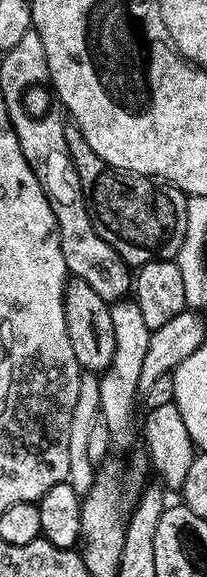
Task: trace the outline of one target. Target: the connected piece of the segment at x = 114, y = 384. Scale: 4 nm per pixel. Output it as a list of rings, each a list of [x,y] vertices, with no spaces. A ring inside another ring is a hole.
[[[124,298],[121,300],[114,301],[111,304],[111,313],[113,314],[113,339],[117,342],[117,350],[113,350],[113,362],[107,368],[107,371],[99,376],[99,389],[101,390],[101,406],[99,407],[101,413],[102,423],[109,426],[109,434],[111,435],[112,445],[119,446],[119,444],[127,444],[135,436],[135,400],[137,404],[137,397],[140,395],[139,383],[141,382],[141,365],[143,359],[145,359],[145,350],[149,350],[149,338],[151,337],[153,329],[149,326],[145,326],[145,317],[141,315],[141,310],[135,305],[134,299]]]

